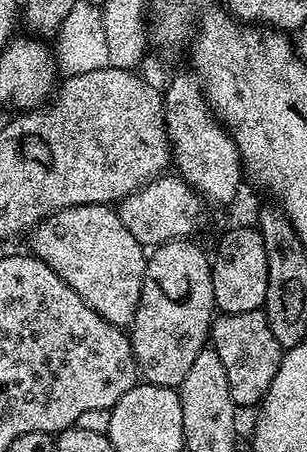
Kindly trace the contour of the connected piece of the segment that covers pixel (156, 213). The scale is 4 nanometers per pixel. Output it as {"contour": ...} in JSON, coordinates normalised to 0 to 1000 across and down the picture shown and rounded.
{"contour":[[[528,387],[485,400],[388,454],[401,502],[414,502],[414,511],[427,511],[427,520],[440,520],[440,529],[453,529],[453,538],[476,546],[625,527],[629,513],[655,498],[655,429],[619,414],[590,389],[550,389]]]}

